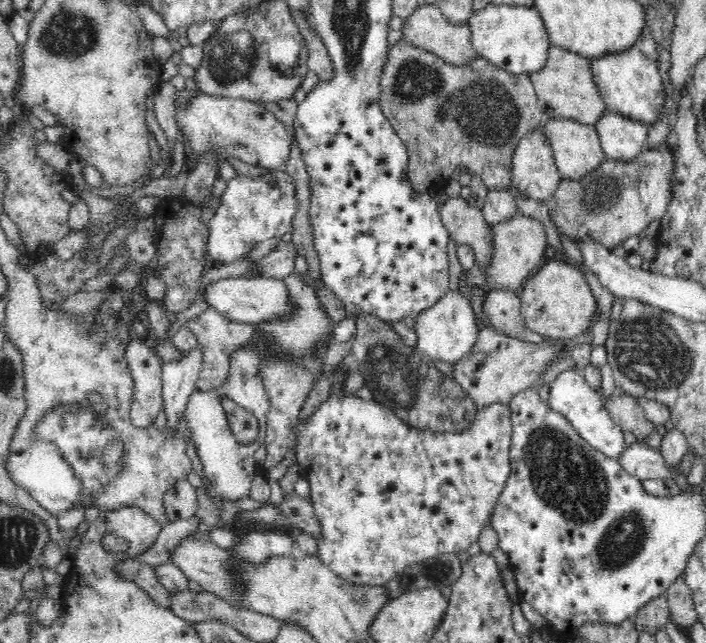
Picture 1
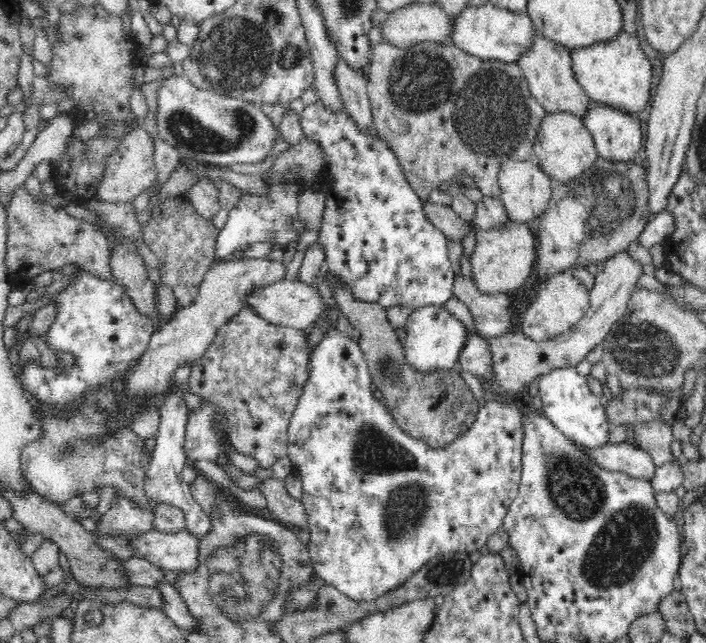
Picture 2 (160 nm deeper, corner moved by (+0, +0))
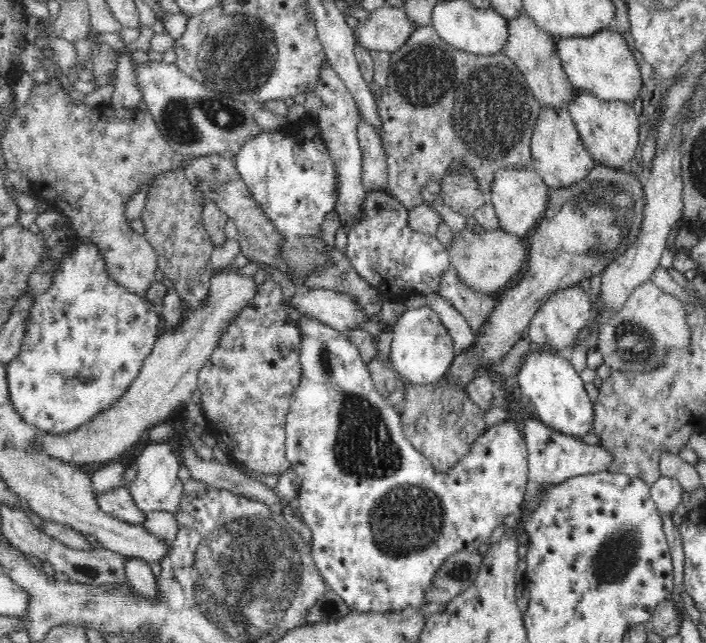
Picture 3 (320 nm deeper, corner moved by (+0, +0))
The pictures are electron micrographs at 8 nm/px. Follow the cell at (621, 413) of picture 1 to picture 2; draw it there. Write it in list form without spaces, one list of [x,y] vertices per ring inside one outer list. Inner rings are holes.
[[[642,422],[632,428],[638,446],[646,451],[656,467],[672,462],[674,455],[670,451],[670,443],[674,441],[672,427],[664,422]]]

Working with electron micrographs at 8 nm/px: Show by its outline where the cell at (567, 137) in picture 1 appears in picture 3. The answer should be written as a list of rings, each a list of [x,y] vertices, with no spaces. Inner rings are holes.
[[[543,107],[535,122],[530,144],[531,162],[529,168],[536,171],[550,188],[564,188],[588,176],[596,162],[582,143],[568,109],[562,107]]]

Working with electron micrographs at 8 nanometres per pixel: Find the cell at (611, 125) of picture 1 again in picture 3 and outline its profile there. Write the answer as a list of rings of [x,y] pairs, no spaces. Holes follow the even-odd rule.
[[[575,87],[572,95],[573,100],[566,104],[566,108],[592,159],[596,164],[610,168],[627,168],[628,162],[635,158],[639,142],[638,116],[632,105],[622,101],[605,101]]]

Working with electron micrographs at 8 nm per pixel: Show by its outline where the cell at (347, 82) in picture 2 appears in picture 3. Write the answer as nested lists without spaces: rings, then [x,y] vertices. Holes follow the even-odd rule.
[[[358,114],[357,127],[356,134],[362,148],[362,183],[365,192],[384,190],[388,188],[388,161],[381,138],[373,126],[361,118],[361,114]]]

